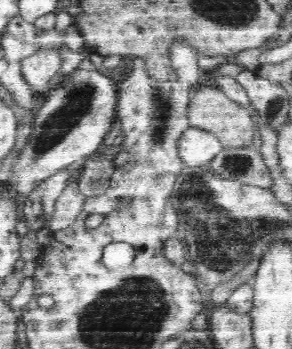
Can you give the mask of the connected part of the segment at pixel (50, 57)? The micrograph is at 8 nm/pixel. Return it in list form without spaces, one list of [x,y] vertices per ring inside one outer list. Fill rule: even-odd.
[[[39,49],[31,56],[21,60],[21,75],[29,83],[34,93],[49,92],[49,80],[59,73],[63,66],[63,58],[59,55],[59,49]]]

